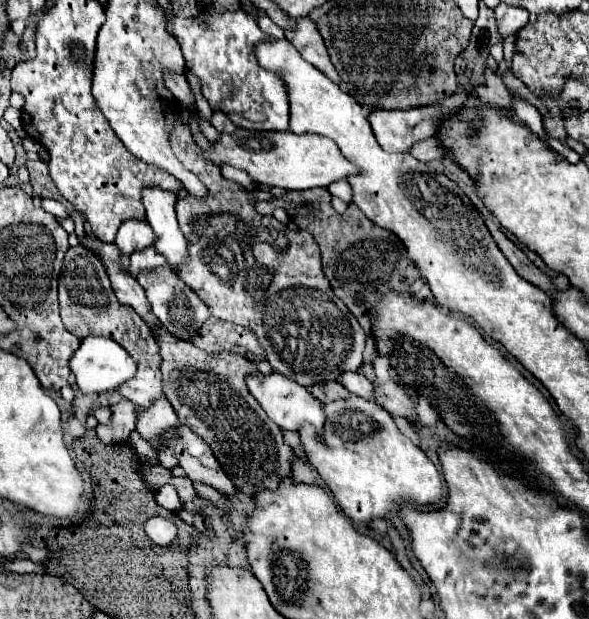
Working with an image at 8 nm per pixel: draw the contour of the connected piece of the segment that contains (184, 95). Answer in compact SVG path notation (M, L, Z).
M166 72L166 88L170 88L170 92L174 94L174 98L184 106L188 108L190 104L194 104L194 96L192 96L192 90L186 82L186 76L174 76L170 72Z

